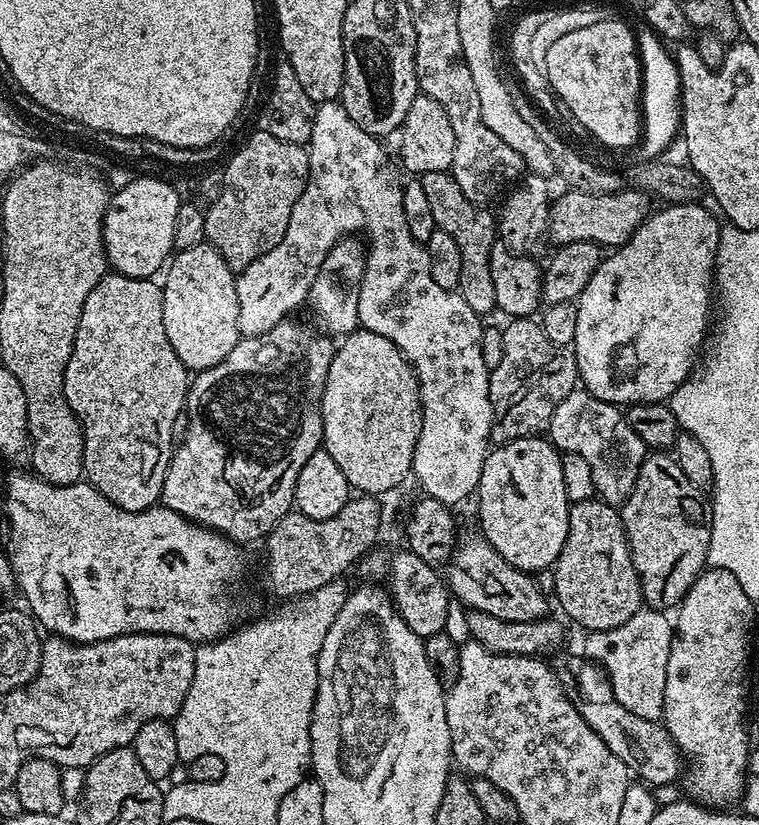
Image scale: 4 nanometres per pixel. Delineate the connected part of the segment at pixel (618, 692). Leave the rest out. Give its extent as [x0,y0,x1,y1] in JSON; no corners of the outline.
[583,606,674,710]

